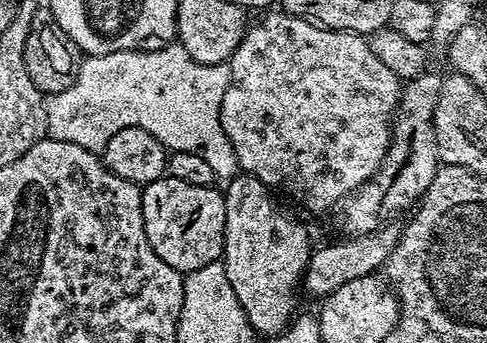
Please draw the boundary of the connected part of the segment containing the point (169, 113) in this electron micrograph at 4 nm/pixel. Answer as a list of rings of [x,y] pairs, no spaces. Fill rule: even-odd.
[[[165,45],[156,51],[118,51],[108,55],[87,55],[78,64],[75,80],[61,93],[50,96],[47,104],[47,135],[57,141],[81,145],[81,149],[102,152],[103,147],[118,130],[139,126],[163,143],[171,151],[192,151],[205,159],[209,169],[223,181],[230,180],[238,170],[238,163],[221,125],[221,101],[231,80],[226,62],[199,64],[191,59],[180,45]]]

